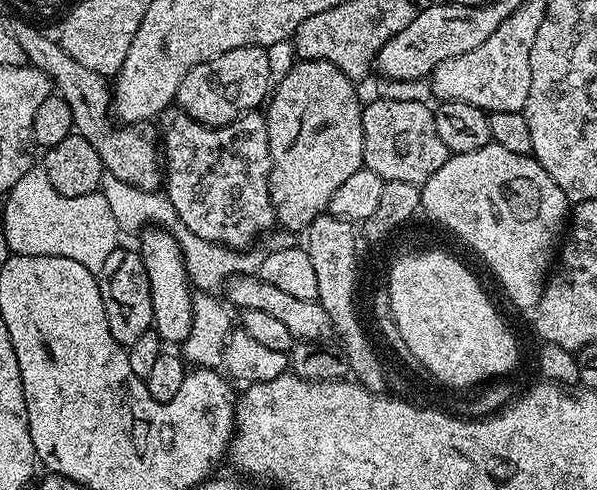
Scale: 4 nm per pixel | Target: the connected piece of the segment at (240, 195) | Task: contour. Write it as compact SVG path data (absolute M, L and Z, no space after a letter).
M174 104L159 116L159 145L163 155L163 193L169 198L178 218L196 237L217 242L235 251L252 247L260 234L274 229L273 205L269 195L271 144L264 113L250 112L226 126L205 126L187 116Z

